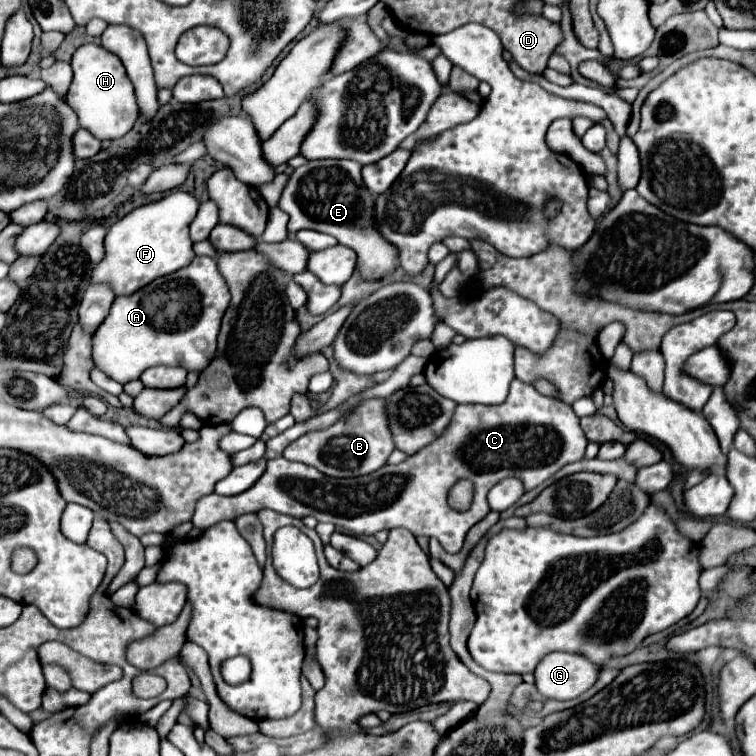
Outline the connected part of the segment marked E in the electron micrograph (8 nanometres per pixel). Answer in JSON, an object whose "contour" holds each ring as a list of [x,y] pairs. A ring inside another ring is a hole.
{"contour":[[[319,159],[307,161],[289,177],[279,207],[291,217],[289,237],[295,237],[301,229],[313,229],[327,233],[357,253],[357,269],[365,281],[379,281],[391,275],[399,265],[399,249],[389,243],[377,229],[375,219],[375,195],[365,187],[361,177],[361,165],[353,161]]]}

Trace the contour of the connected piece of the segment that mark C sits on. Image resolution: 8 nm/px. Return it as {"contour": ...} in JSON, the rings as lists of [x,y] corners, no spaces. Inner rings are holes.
{"contour":[[[513,379],[507,401],[503,401],[501,405],[457,405],[447,429],[435,441],[431,441],[427,447],[423,447],[415,455],[407,457],[399,465],[385,465],[379,471],[365,475],[365,477],[333,479],[333,477],[319,473],[311,465],[303,465],[297,461],[287,461],[283,457],[277,457],[267,463],[265,473],[247,491],[243,491],[239,495],[231,495],[231,497],[223,497],[217,493],[209,493],[207,497],[201,497],[195,507],[195,513],[191,517],[191,523],[197,529],[207,529],[213,523],[219,523],[225,519],[231,521],[237,515],[257,513],[259,509],[273,509],[277,513],[285,513],[285,515],[299,517],[299,519],[313,515],[317,521],[333,523],[335,527],[343,527],[345,531],[349,531],[351,535],[357,535],[357,537],[373,535],[381,529],[405,527],[415,537],[425,535],[425,537],[439,539],[439,543],[443,545],[443,549],[447,553],[459,553],[467,531],[489,513],[487,493],[493,485],[497,485],[499,481],[503,481],[507,477],[517,477],[523,483],[525,491],[529,491],[529,489],[541,485],[551,475],[555,475],[561,467],[565,467],[573,461],[579,461],[585,453],[585,447],[587,447],[587,439],[579,427],[579,417],[575,415],[571,405],[567,405],[559,399],[547,397],[543,393],[537,393],[537,389],[533,385]],[[461,479],[469,479],[473,483],[471,507],[463,513],[451,509],[447,503],[449,489],[453,487],[453,483],[457,483]]]}

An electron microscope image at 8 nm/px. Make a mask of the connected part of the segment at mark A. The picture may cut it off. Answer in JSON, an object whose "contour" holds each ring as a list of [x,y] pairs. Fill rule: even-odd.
{"contour":[[[195,257],[187,267],[159,277],[153,283],[145,285],[141,291],[129,297],[117,297],[111,305],[109,315],[101,323],[101,327],[93,335],[93,363],[97,369],[107,371],[107,375],[119,383],[129,383],[139,379],[139,375],[157,365],[165,367],[183,367],[185,371],[203,371],[217,349],[217,333],[221,327],[221,319],[225,309],[229,307],[231,295],[225,279],[221,277],[215,259],[211,257]]]}

